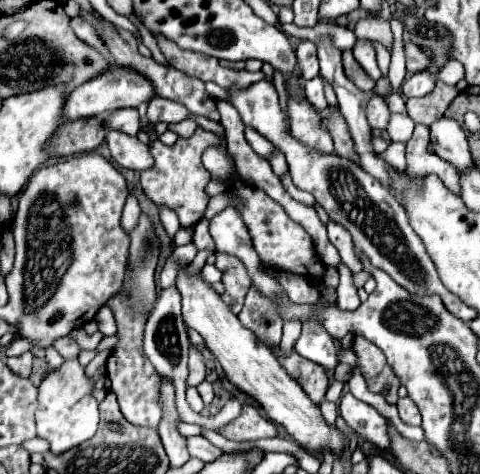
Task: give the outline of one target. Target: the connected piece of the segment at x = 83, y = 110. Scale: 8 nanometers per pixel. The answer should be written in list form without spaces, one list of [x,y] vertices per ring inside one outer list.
[[[110,64],[100,76],[80,84],[76,90],[72,90],[72,94],[66,98],[64,104],[64,116],[72,122],[72,120],[80,120],[80,118],[88,118],[88,116],[102,116],[104,112],[114,112],[120,108],[136,108],[142,102],[148,102],[154,98],[154,84],[142,76],[138,70],[130,68],[130,66],[118,66],[118,64]]]

